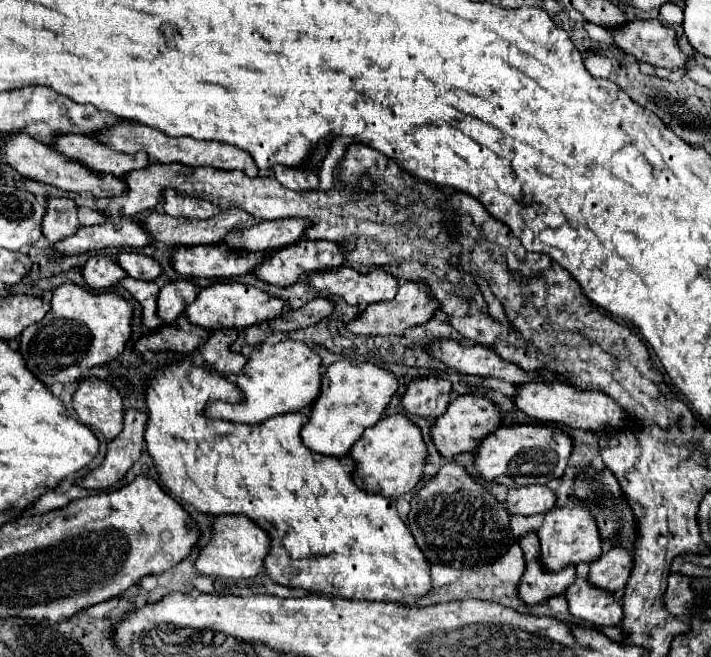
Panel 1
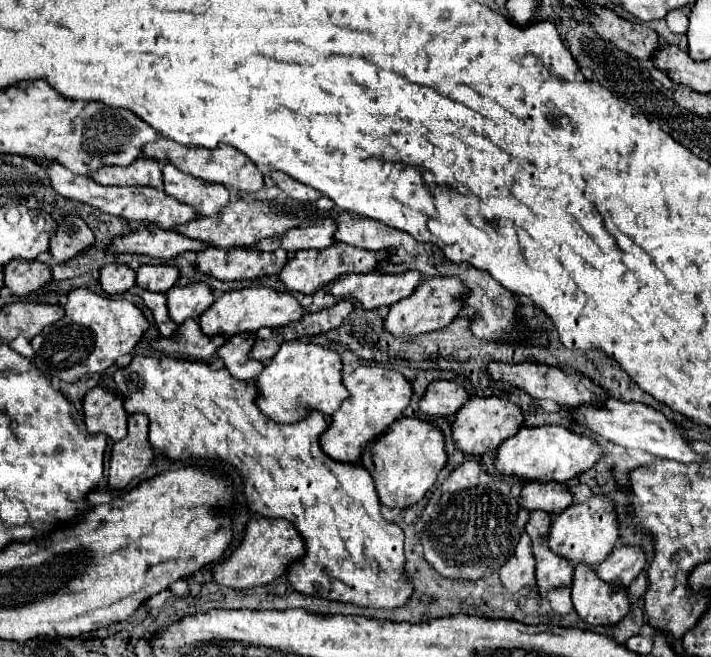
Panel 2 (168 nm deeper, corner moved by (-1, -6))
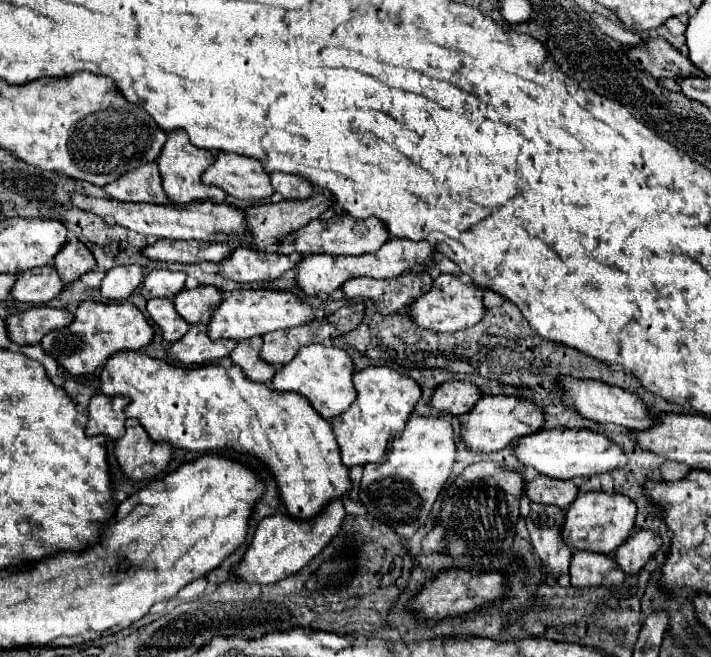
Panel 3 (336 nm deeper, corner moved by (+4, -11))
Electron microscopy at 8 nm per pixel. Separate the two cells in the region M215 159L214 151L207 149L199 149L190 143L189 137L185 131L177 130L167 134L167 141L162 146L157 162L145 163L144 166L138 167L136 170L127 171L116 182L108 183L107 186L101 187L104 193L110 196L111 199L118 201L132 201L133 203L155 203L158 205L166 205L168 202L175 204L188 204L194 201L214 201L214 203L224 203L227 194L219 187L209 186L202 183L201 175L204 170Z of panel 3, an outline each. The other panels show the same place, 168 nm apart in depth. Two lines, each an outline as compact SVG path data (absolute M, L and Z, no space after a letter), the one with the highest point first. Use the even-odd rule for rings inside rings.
M177 130L167 134L167 141L162 146L157 160L160 177L162 179L162 188L169 202L175 204L188 204L194 201L214 201L214 203L224 203L227 194L219 187L209 186L202 183L201 175L204 170L215 159L214 151L199 149L190 143L189 137L185 131Z
M157 162L145 163L136 170L127 171L116 182L101 187L111 199L132 201L133 203L155 203L166 205L169 202L162 188Z

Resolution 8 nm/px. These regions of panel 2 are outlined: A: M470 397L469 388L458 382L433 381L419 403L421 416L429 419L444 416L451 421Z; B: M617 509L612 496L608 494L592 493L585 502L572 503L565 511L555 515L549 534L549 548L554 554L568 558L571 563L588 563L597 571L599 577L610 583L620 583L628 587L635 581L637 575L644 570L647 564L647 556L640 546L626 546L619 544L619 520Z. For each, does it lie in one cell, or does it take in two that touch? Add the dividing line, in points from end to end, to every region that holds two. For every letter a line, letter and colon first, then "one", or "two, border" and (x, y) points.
A: one
B: two, border (618, 544), (605, 559), (594, 567)

